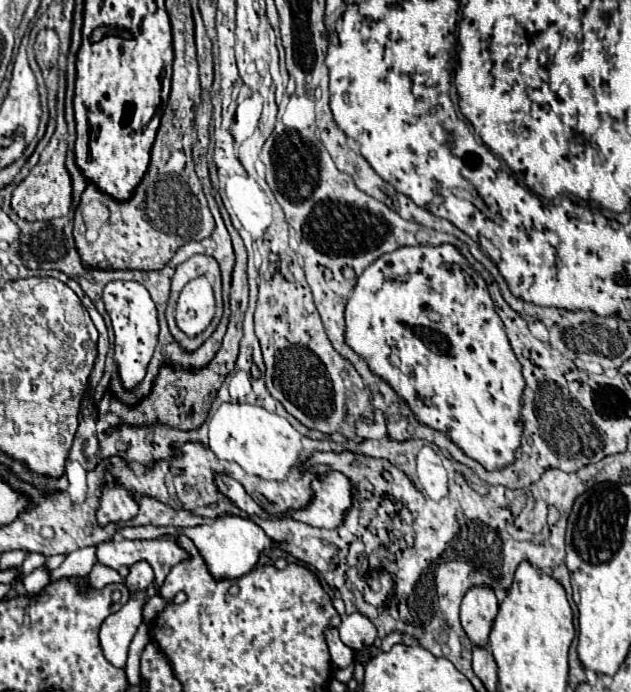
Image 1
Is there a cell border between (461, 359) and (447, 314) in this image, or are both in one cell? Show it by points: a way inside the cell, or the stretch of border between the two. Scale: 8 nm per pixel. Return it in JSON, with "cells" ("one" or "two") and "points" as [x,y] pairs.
{"cells":"one","points":[[452,337]]}

